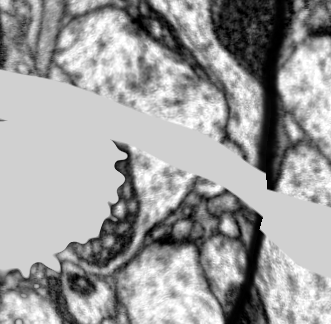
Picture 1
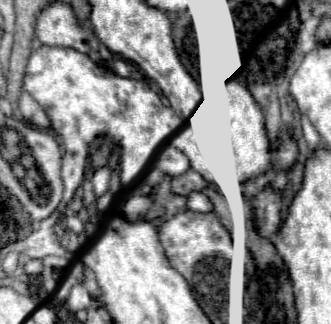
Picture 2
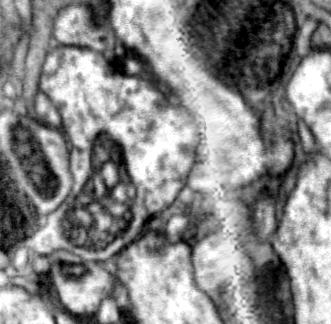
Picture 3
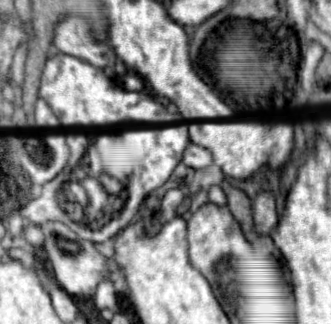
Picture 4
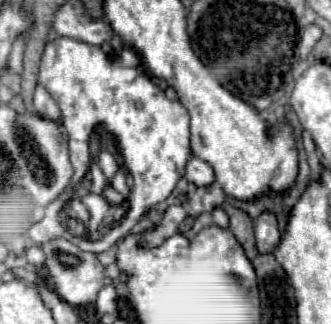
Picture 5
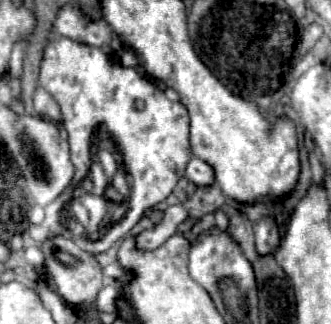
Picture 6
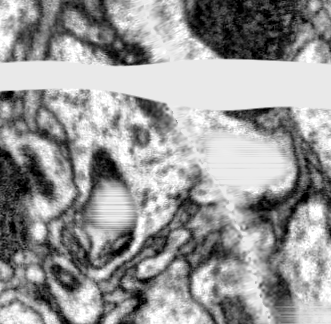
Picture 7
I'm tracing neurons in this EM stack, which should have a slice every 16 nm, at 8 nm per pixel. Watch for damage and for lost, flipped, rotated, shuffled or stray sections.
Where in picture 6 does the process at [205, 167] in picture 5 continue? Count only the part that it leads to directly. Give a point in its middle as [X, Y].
[201, 173]

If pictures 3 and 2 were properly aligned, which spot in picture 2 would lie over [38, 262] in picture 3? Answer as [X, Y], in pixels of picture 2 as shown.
[28, 265]

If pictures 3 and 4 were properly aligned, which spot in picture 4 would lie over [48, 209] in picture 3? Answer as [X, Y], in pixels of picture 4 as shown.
[43, 179]

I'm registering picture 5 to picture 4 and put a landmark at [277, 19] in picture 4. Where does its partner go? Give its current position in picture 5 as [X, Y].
[275, 3]

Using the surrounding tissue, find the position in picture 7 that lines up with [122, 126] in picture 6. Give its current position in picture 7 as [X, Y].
[124, 157]

